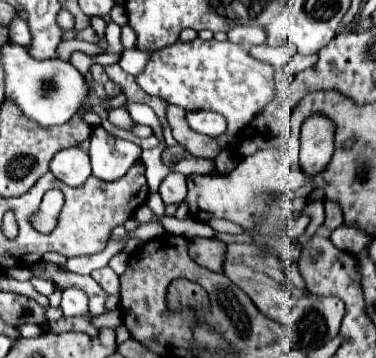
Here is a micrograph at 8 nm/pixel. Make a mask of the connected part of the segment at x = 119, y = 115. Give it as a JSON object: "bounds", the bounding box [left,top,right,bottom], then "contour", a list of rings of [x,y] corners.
{"bounds":[107,107,137,131],"contour":[[[125,107],[109,109],[107,117],[109,117],[109,121],[111,121],[115,127],[119,127],[119,129],[127,129],[127,131],[131,131],[131,129],[137,125],[137,123],[131,119],[131,115],[129,115],[129,111],[127,111]]]}

